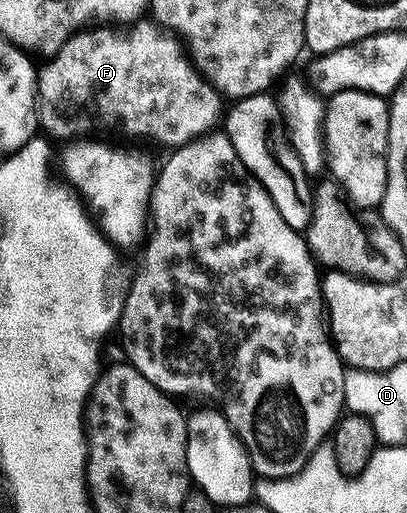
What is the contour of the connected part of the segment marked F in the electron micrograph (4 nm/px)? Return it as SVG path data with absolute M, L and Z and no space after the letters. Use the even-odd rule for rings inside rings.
M137 22L129 29L81 29L71 35L62 49L58 49L58 53L45 62L48 64L44 68L39 68L39 130L49 140L70 141L75 137L88 137L96 133L92 131L116 130L125 131L128 135L146 135L165 143L168 149L175 149L208 134L217 126L222 115L220 93L193 67L171 34L155 22L144 22Z

